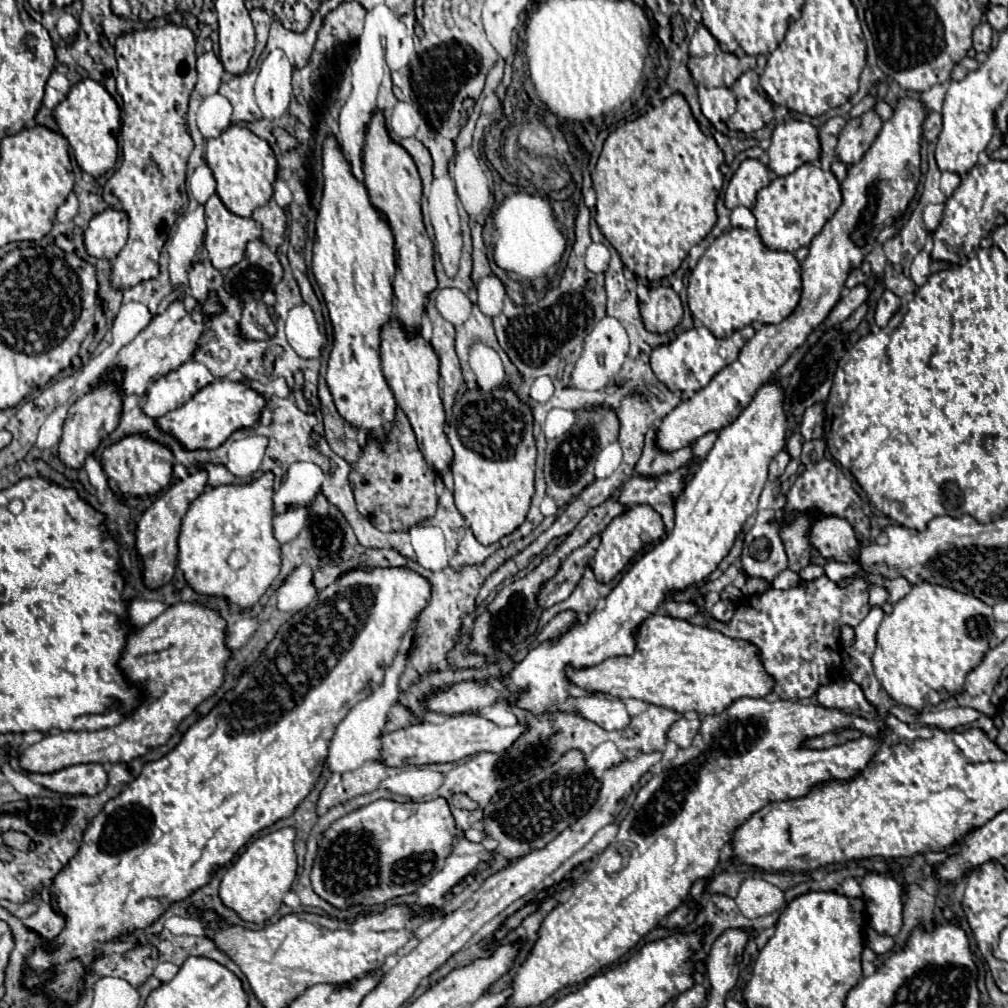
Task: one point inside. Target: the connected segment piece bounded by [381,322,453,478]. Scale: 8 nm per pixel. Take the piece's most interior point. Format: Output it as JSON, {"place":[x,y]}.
{"place":[411,368]}

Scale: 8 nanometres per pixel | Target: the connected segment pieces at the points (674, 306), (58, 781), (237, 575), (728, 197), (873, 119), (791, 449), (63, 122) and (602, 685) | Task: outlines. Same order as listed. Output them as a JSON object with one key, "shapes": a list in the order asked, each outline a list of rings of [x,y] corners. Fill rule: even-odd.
{"shapes":[[[[651,288],[649,302],[641,302],[643,324],[653,334],[667,334],[675,330],[683,320],[683,304],[673,288]]],[[[77,764],[53,774],[29,774],[29,778],[53,792],[71,796],[95,796],[107,786],[107,772],[103,764]]],[[[271,472],[261,474],[257,480],[249,484],[209,488],[207,494],[201,494],[197,500],[193,500],[189,512],[181,522],[179,540],[177,540],[177,546],[179,546],[177,566],[183,572],[187,584],[197,594],[221,596],[229,604],[237,606],[239,610],[251,610],[259,602],[259,598],[267,592],[267,588],[277,578],[281,568],[281,546],[273,538],[271,520],[273,520],[273,474]],[[235,552],[239,552],[243,558],[231,564],[231,558]]],[[[745,160],[741,162],[739,170],[733,174],[727,190],[725,190],[725,206],[729,210],[737,206],[753,208],[755,196],[761,188],[765,188],[771,182],[769,168],[759,160]]],[[[873,110],[865,112],[859,118],[847,120],[837,144],[839,160],[843,164],[857,164],[873,144],[875,136],[881,130],[881,124],[881,118]]],[[[793,433],[787,440],[787,452],[791,458],[800,458],[803,445],[803,436],[800,433]]],[[[91,78],[75,84],[71,92],[67,94],[67,98],[53,110],[53,118],[59,126],[59,132],[71,144],[75,160],[81,166],[81,170],[97,178],[115,166],[117,150],[119,150],[115,136],[119,134],[119,128],[121,128],[119,108],[117,108],[117,102],[103,88],[103,84]]],[[[659,612],[653,614],[649,620],[645,620],[645,624],[641,624],[637,634],[637,652],[633,656],[609,658],[593,668],[583,668],[583,670],[567,668],[567,676],[575,686],[593,694],[597,692],[597,694],[611,694],[617,698],[637,698],[647,704],[671,708],[679,714],[693,710],[703,716],[721,714],[725,708],[729,708],[735,700],[743,696],[765,698],[767,694],[773,692],[775,686],[773,676],[767,674],[767,670],[763,668],[759,648],[753,646],[751,642],[733,640],[709,626],[697,626],[687,620],[663,616]]]]}

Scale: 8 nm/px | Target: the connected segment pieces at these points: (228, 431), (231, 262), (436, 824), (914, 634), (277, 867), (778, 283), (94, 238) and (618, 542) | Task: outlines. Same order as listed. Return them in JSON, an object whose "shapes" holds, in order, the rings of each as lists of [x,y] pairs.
{"shapes":[[[[215,380],[201,388],[183,406],[157,418],[157,426],[159,430],[171,434],[185,450],[213,450],[219,448],[235,430],[253,426],[265,404],[267,404],[265,396],[255,392],[245,382]]],[[[217,194],[205,204],[205,250],[217,270],[227,270],[243,260],[245,246],[261,236],[261,228],[253,218],[229,212]]],[[[435,798],[429,802],[405,802],[397,804],[391,800],[377,800],[373,804],[367,804],[337,822],[323,832],[317,858],[311,872],[311,884],[319,898],[329,902],[331,906],[339,910],[347,910],[351,906],[379,906],[389,902],[391,898],[413,894],[423,884],[423,880],[429,880],[435,876],[441,868],[445,858],[453,850],[455,840],[455,820],[449,812],[447,800]]],[[[929,582],[915,584],[905,598],[893,604],[893,612],[877,630],[877,648],[871,658],[875,676],[897,704],[913,710],[939,704],[961,692],[965,676],[989,650],[993,626],[991,606],[975,596]]],[[[281,828],[277,832],[265,834],[257,838],[225,872],[219,886],[219,898],[241,920],[263,924],[279,910],[285,892],[291,890],[291,884],[297,876],[297,856],[293,850],[293,840],[293,828]]],[[[733,228],[715,238],[715,242],[699,258],[697,266],[689,276],[687,296],[693,318],[705,328],[709,328],[717,338],[725,338],[731,336],[737,328],[751,326],[753,322],[779,324],[781,320],[785,320],[801,300],[801,268],[791,252],[769,250],[755,230]]],[[[113,208],[93,216],[85,230],[85,250],[89,256],[113,260],[127,242],[127,214]]],[[[637,504],[627,508],[627,512],[619,514],[603,532],[599,548],[591,560],[591,570],[599,582],[611,582],[625,566],[627,562],[647,544],[659,540],[665,536],[665,524],[661,520],[661,514],[651,508],[649,504]]]]}

